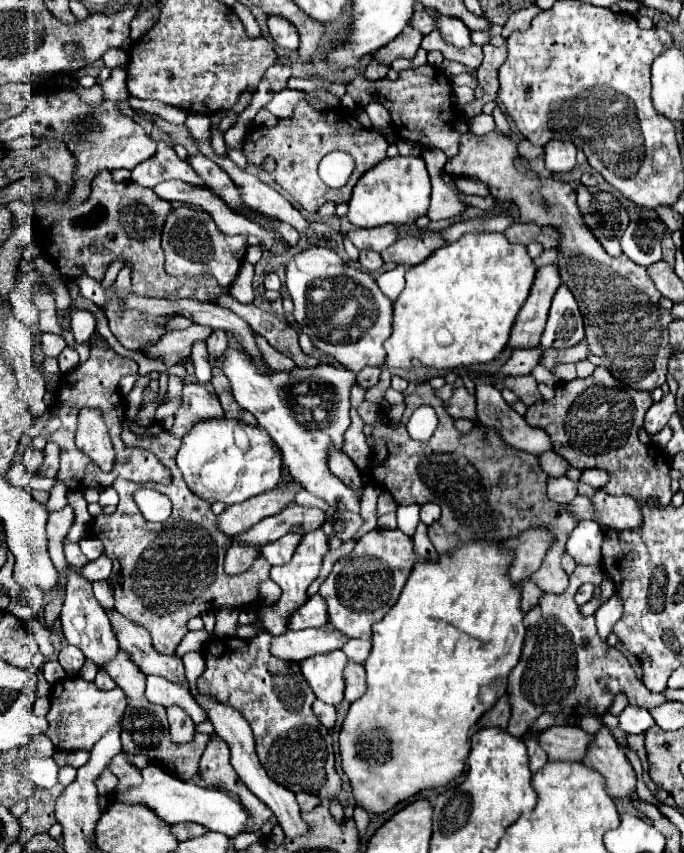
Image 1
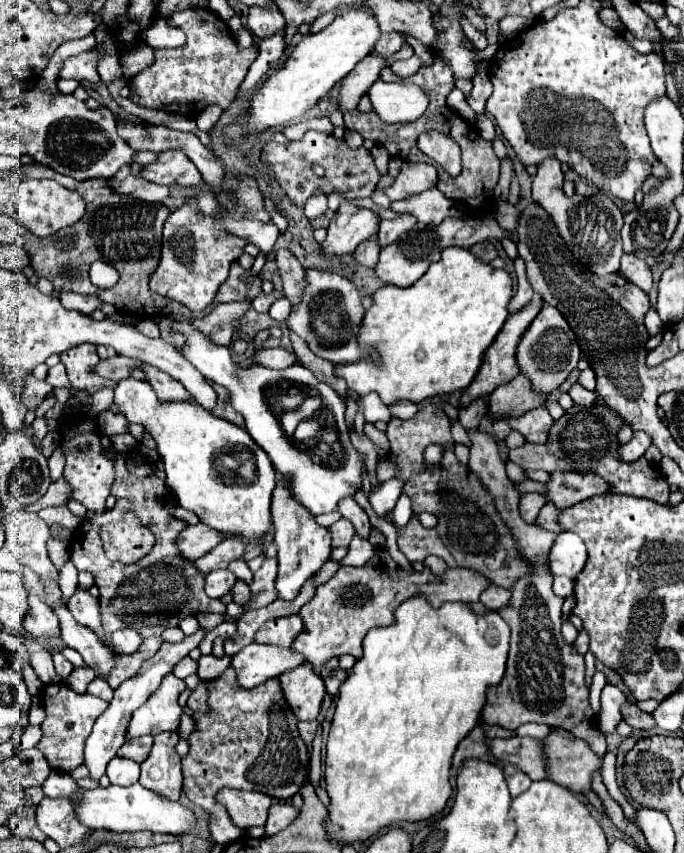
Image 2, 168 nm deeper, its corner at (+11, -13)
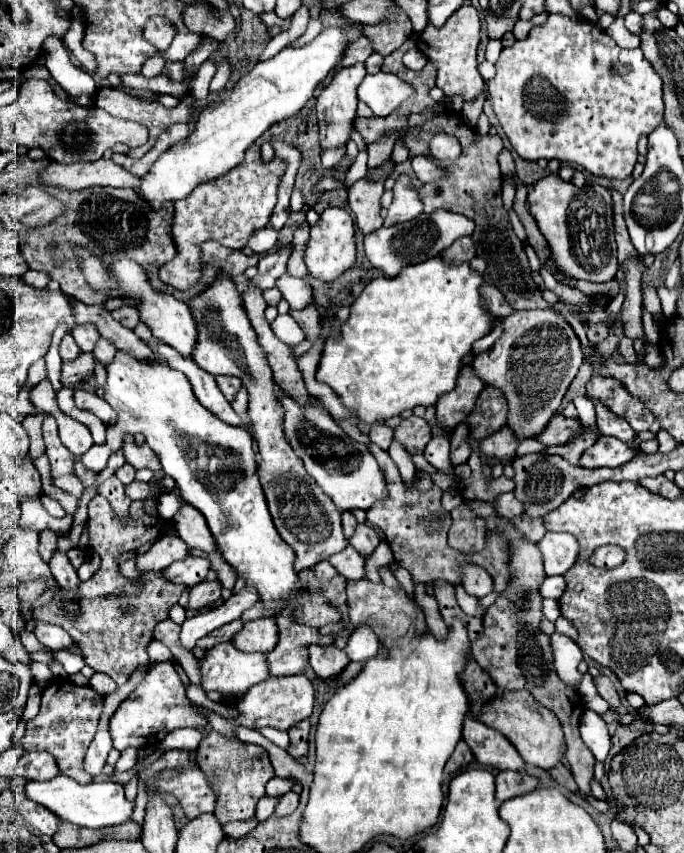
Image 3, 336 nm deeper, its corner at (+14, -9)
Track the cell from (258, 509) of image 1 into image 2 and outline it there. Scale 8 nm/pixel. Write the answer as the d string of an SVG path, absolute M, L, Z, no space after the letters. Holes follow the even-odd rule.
M203 522L195 526L187 526L179 536L179 550L187 560L197 560L205 556L211 548L215 548L219 542L223 542L227 536L221 534L221 530L213 530L211 526L205 526Z

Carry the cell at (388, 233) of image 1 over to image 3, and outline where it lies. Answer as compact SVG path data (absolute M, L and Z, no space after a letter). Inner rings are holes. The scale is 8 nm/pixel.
M406 174L398 176L396 184L394 184L394 200L388 208L384 224L392 226L392 224L398 224L398 222L412 220L418 214L422 214L422 210L424 210L422 200L420 200L416 188L410 182L410 176L406 176Z

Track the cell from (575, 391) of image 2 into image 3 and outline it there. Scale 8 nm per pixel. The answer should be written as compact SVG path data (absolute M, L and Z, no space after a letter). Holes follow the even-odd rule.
M594 402L596 406L596 414L598 414L598 428L604 436L616 436L618 440L626 442L626 444L634 444L636 440L636 432L630 428L630 424L614 414L610 414L608 408L604 408L600 402Z

